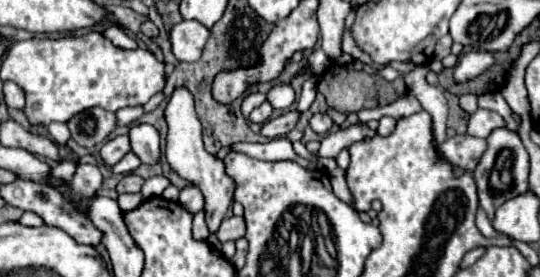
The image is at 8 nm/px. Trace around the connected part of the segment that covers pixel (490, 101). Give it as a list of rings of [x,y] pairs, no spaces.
[[[486,93],[486,95],[480,95],[480,97],[478,97],[478,107],[482,107],[482,109],[492,109],[492,111],[500,113],[500,115],[506,119],[506,123],[508,123],[508,129],[514,131],[514,133],[518,131],[518,125],[516,125],[514,119],[512,119],[510,107],[508,107],[508,103],[504,101],[504,97],[502,97],[500,93]]]

